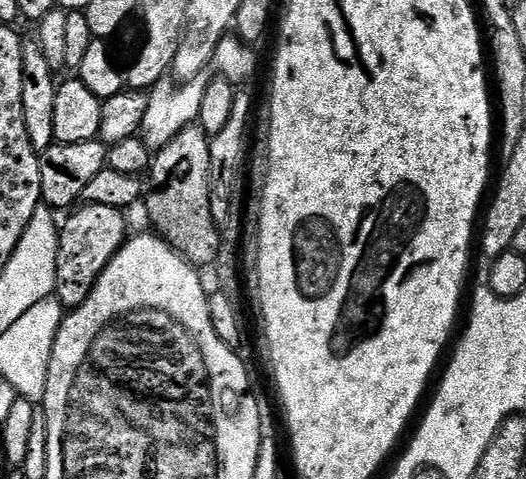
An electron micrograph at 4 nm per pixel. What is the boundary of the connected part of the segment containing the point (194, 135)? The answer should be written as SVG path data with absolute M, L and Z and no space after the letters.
M195 123L184 127L164 148L157 150L150 162L148 192L144 197L146 213L150 216L151 223L154 224L153 232L195 267L213 266L224 238L219 225L213 219L210 202L210 139L211 137L204 132L202 126Z

